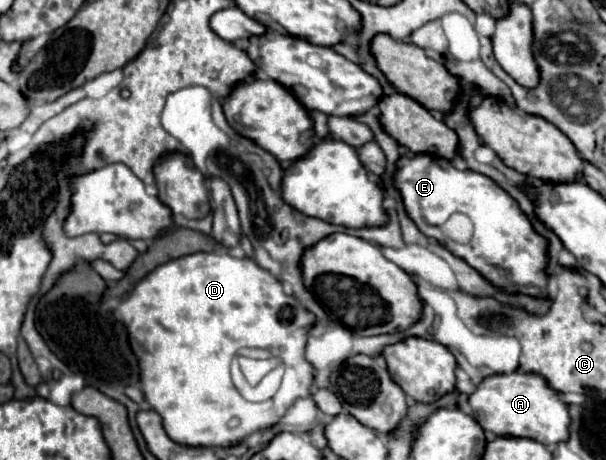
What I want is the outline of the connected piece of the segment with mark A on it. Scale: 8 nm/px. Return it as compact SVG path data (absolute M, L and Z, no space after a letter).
M510 372L488 376L474 394L470 394L470 406L476 422L490 436L504 438L530 438L540 444L560 444L570 438L570 414L568 404L560 400L560 394L548 384L548 380L534 372Z

